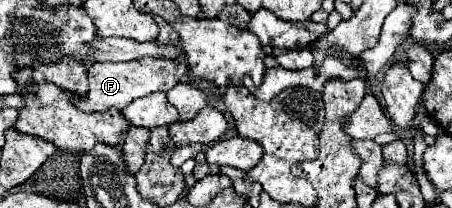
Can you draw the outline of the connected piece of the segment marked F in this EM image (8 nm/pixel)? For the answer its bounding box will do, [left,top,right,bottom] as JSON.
[71,56,187,112]

